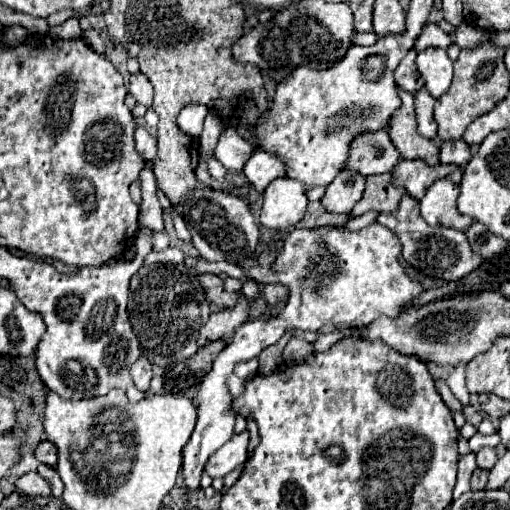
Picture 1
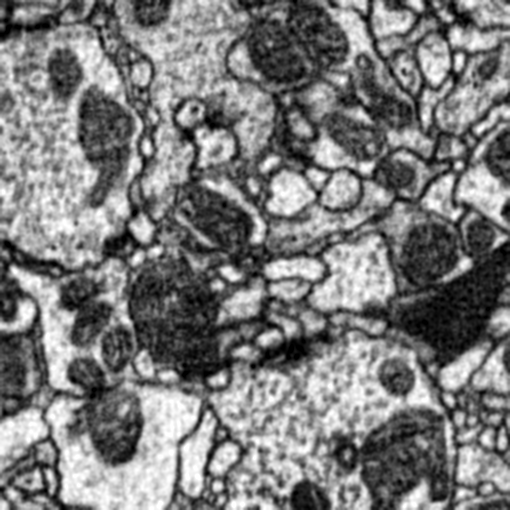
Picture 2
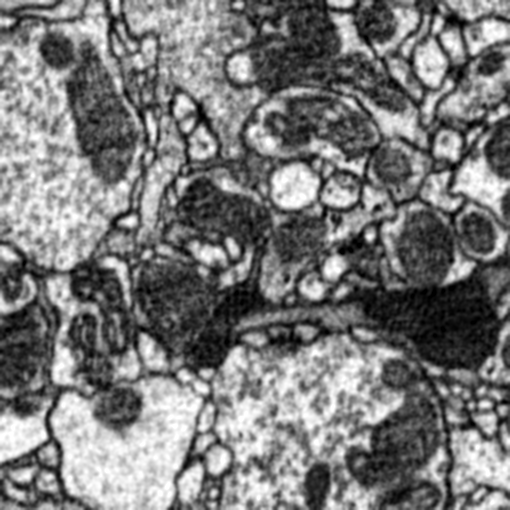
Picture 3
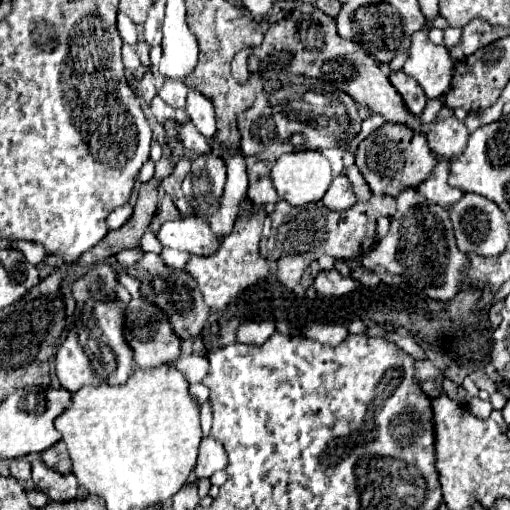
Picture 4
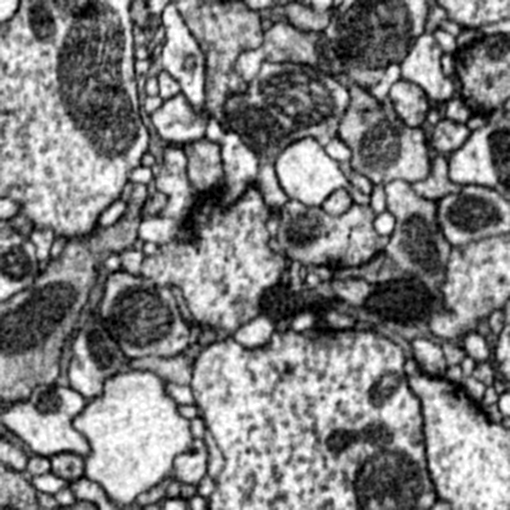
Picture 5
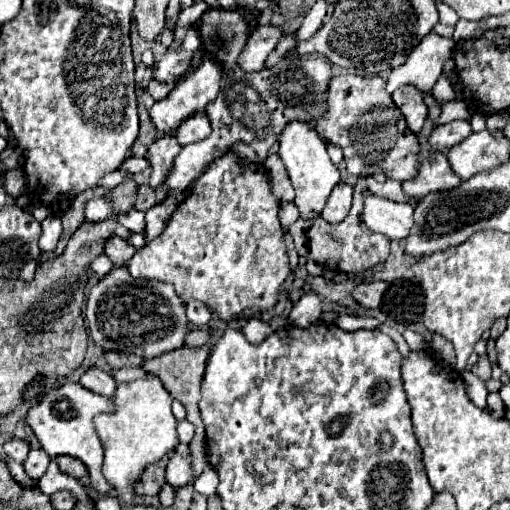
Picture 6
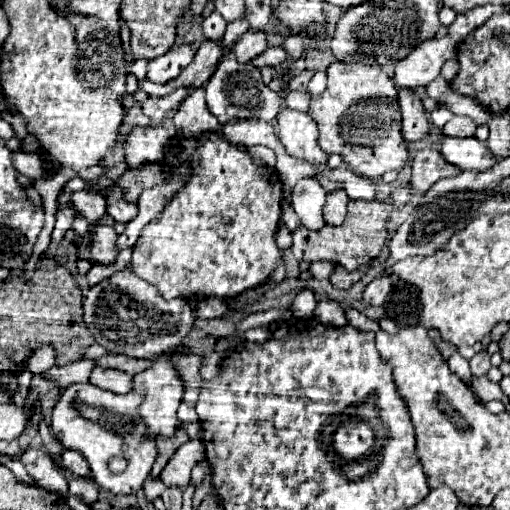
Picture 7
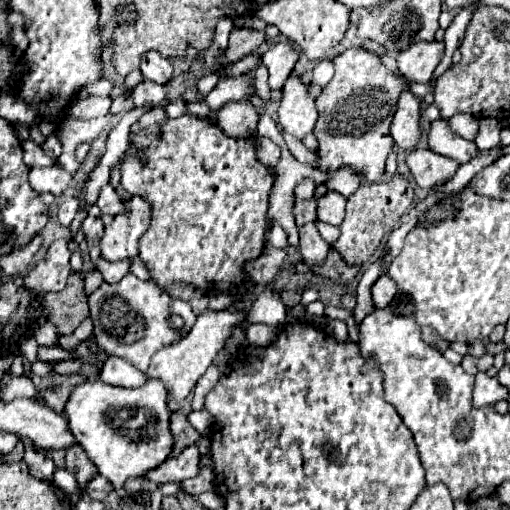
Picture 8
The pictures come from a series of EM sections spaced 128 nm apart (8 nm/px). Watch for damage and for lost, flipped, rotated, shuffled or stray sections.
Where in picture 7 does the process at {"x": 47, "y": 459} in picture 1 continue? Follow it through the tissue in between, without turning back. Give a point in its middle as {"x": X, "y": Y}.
{"x": 75, "y": 463}

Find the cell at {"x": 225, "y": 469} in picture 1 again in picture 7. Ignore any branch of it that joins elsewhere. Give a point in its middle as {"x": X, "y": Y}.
{"x": 178, "y": 473}

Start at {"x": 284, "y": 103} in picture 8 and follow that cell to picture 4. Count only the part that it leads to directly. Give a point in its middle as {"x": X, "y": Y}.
{"x": 302, "y": 177}

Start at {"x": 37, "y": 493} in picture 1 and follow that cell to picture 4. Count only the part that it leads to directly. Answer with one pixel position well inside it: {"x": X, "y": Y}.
{"x": 20, "y": 468}

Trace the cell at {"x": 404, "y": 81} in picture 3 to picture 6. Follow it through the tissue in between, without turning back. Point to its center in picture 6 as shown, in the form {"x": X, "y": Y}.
{"x": 409, "y": 99}

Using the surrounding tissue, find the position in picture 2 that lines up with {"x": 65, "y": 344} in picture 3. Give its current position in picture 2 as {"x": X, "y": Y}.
{"x": 65, "y": 344}

